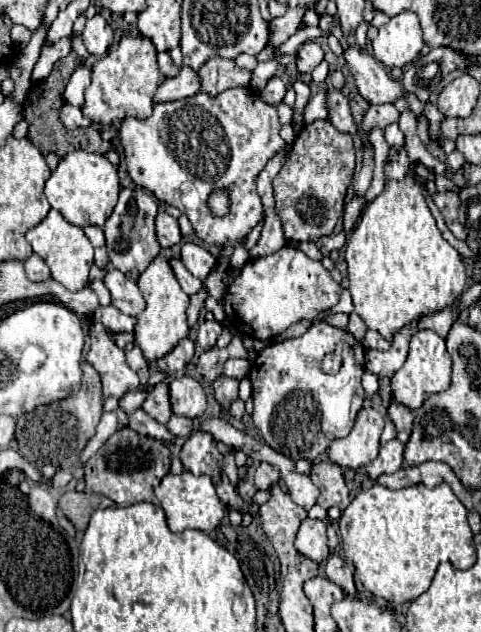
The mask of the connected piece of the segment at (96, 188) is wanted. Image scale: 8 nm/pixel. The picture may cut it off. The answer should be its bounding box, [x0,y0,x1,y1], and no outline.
[45,150,121,228]

